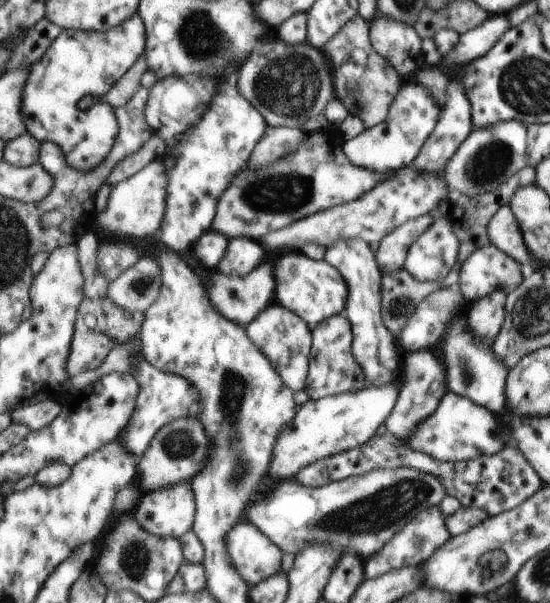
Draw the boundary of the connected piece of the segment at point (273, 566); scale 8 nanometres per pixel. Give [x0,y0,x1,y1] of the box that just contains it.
[227,520,283,586]

